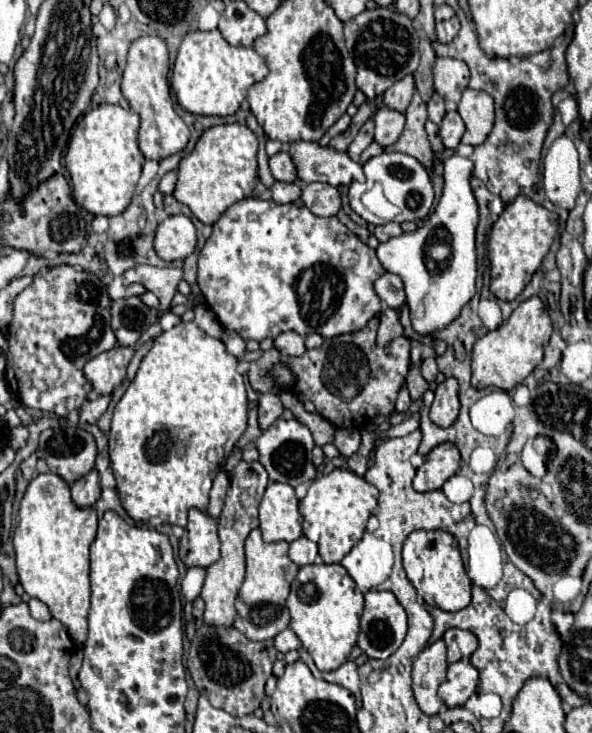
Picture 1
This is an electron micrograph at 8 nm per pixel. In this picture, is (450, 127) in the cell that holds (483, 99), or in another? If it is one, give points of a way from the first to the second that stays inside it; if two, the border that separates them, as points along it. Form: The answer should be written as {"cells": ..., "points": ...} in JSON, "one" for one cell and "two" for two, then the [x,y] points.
{"cells":"two","points":[[455,107],[466,126],[466,132],[461,138],[461,143]]}

